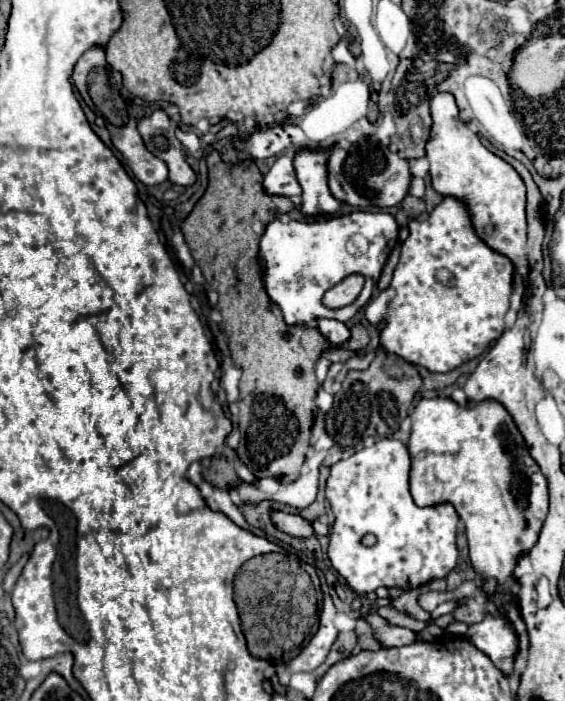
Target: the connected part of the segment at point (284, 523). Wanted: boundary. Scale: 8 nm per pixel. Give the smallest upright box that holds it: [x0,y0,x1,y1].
[269,510,313,538]

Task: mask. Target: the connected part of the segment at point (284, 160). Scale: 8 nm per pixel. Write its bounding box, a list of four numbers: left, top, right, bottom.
[263,154,301,198]

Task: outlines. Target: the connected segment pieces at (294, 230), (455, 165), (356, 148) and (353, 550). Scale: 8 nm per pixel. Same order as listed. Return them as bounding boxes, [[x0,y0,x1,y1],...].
[[259,212,399,324],[427,94,531,294],[329,138,413,206],[325,438,459,594]]

